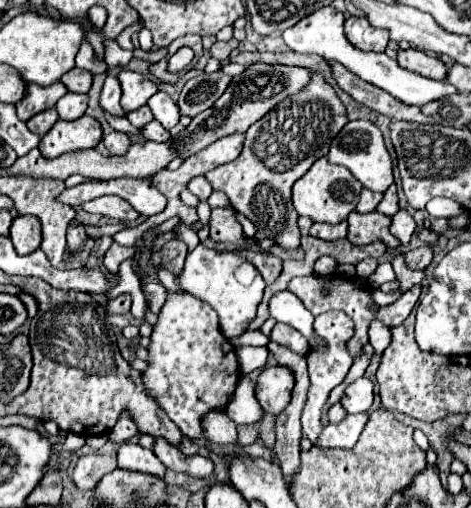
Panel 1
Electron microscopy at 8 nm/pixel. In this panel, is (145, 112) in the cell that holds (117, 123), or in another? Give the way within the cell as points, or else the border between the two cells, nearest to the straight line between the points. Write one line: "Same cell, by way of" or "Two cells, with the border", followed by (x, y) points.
Two cells, with the border (127, 116), (127, 119), (129, 119), (133, 127), (141, 129)

